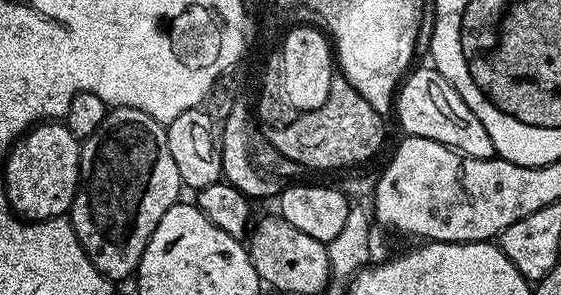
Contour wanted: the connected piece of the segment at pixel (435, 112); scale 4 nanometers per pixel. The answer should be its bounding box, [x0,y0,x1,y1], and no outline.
[395,68,494,159]

